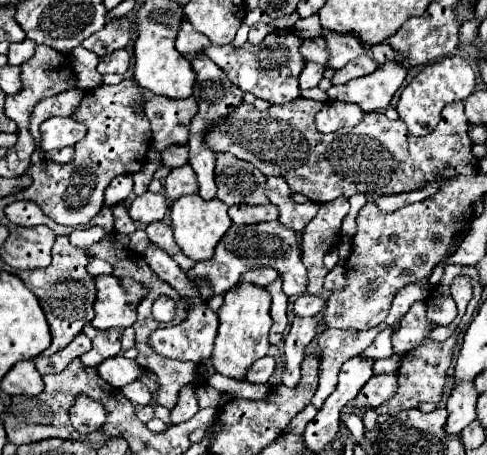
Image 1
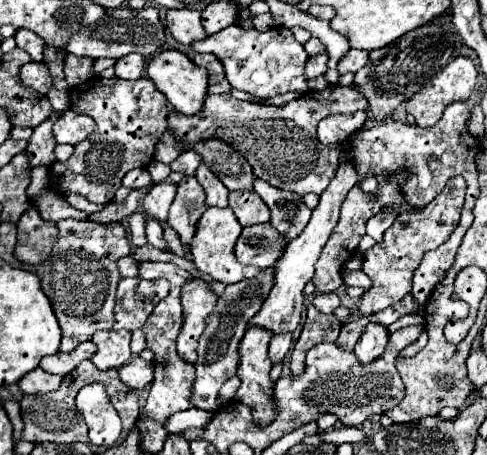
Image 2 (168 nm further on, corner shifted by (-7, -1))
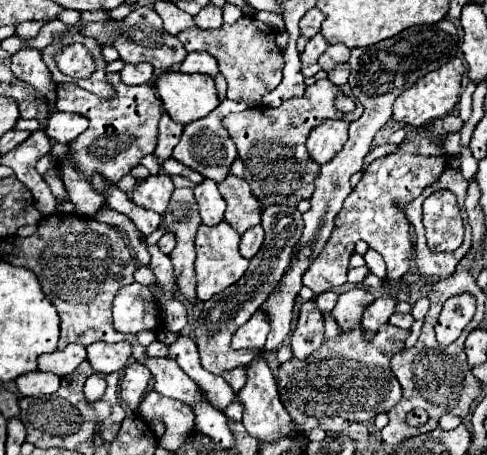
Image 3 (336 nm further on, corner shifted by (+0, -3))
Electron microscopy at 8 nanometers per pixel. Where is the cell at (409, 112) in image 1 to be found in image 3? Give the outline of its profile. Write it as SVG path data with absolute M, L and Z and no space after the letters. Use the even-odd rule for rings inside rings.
M451 58L451 60L449 60L447 64L443 64L441 68L429 72L429 74L427 74L425 78L421 78L413 88L405 90L405 92L395 100L393 120L403 122L403 124L407 124L407 126L421 128L421 126L425 126L427 122L431 122L433 118L439 118L439 116L449 114L449 112L455 108L455 104L459 102L463 74L465 74L465 68L463 68L463 62L461 62L459 58Z

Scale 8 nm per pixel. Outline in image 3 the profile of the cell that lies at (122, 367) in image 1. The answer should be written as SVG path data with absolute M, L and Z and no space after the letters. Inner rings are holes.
M133 362L125 368L125 374L121 378L121 398L133 412L137 410L137 406L147 390L149 380L151 380L151 372L145 364Z

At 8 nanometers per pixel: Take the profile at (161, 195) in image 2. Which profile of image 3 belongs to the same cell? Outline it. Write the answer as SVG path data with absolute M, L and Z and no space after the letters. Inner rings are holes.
M157 174L157 176L149 176L137 184L131 192L131 200L145 210L163 214L173 190L175 190L175 186L173 186L171 178L167 174Z

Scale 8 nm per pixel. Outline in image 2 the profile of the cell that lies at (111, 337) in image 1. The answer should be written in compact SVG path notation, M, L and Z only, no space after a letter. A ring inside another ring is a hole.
M106 330L106 332L96 332L92 342L98 346L96 354L92 356L92 362L100 370L110 370L110 368L120 368L124 366L130 358L130 338L132 334L128 330Z

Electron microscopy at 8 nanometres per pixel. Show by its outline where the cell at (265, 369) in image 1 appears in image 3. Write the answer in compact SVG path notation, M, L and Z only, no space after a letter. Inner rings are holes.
M309 246L301 248L299 262L287 270L287 274L281 278L277 290L273 290L273 294L265 300L265 304L261 308L267 310L269 318L271 318L271 332L267 336L267 344L265 344L265 352L277 350L281 348L281 344L285 344L289 332L291 332L291 312L293 312L293 304L295 304L295 296L301 290L301 276L305 274L305 270L309 268L307 258L309 258L311 250Z

